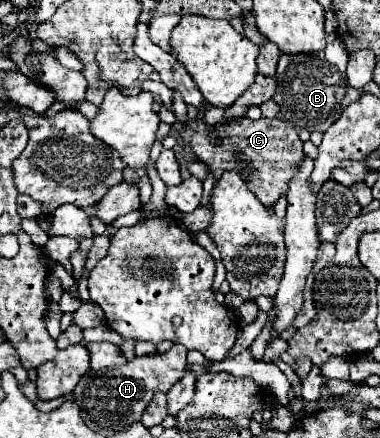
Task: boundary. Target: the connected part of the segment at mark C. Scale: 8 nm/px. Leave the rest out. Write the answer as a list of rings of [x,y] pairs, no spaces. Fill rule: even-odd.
[[[243,116],[241,120],[215,126],[205,124],[205,120],[191,120],[181,128],[181,136],[193,146],[197,158],[209,166],[215,180],[219,180],[223,172],[239,172],[249,190],[265,206],[275,206],[277,200],[287,194],[289,180],[297,174],[299,160],[303,160],[303,142],[295,126],[279,118],[249,120]]]

